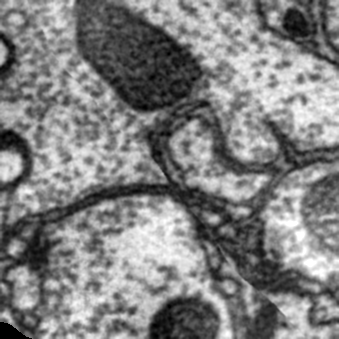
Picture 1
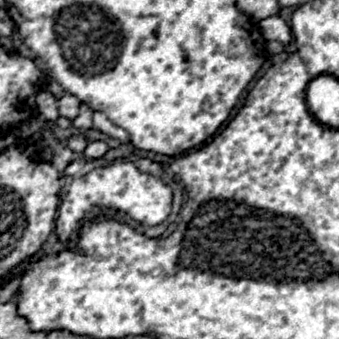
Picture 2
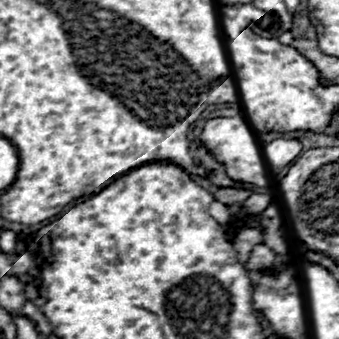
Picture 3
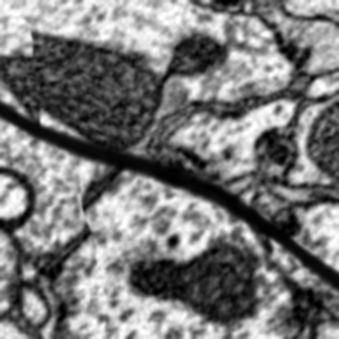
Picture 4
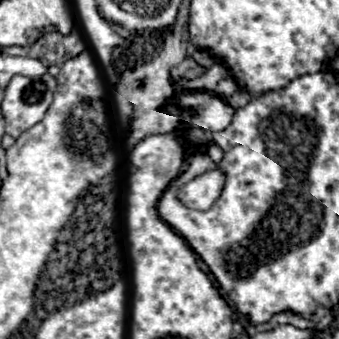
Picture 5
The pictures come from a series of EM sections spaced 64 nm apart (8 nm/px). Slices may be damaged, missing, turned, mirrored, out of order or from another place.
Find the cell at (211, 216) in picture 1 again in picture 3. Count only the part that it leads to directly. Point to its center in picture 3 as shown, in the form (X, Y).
(256, 202)

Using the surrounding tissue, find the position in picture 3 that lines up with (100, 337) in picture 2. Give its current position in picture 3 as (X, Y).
(294, 47)

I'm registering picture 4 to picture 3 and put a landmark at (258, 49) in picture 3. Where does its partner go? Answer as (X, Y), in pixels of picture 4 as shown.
(227, 25)

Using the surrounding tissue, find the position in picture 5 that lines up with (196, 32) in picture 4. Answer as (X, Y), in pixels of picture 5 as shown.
(70, 123)

